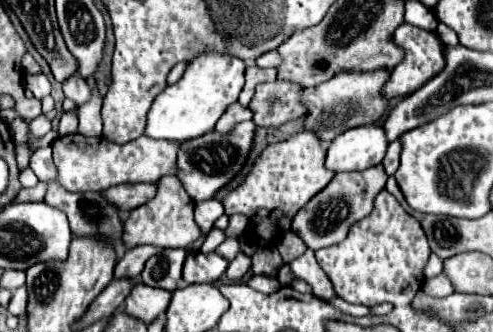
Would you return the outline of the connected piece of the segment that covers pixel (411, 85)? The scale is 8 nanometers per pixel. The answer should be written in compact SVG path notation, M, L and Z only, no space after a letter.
M404 23L394 31L394 43L404 49L405 57L400 65L396 65L392 69L390 79L382 89L384 97L392 99L392 97L398 97L398 95L414 93L416 89L420 89L426 81L430 81L434 75L438 75L444 69L444 57L442 57L442 51L440 51L440 41L436 39L436 35L432 31Z

